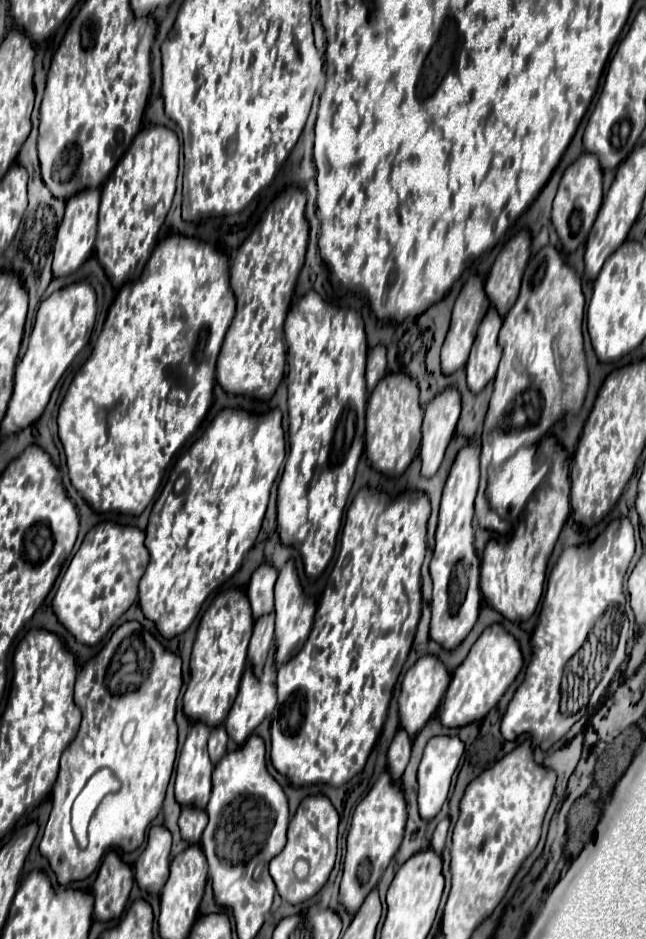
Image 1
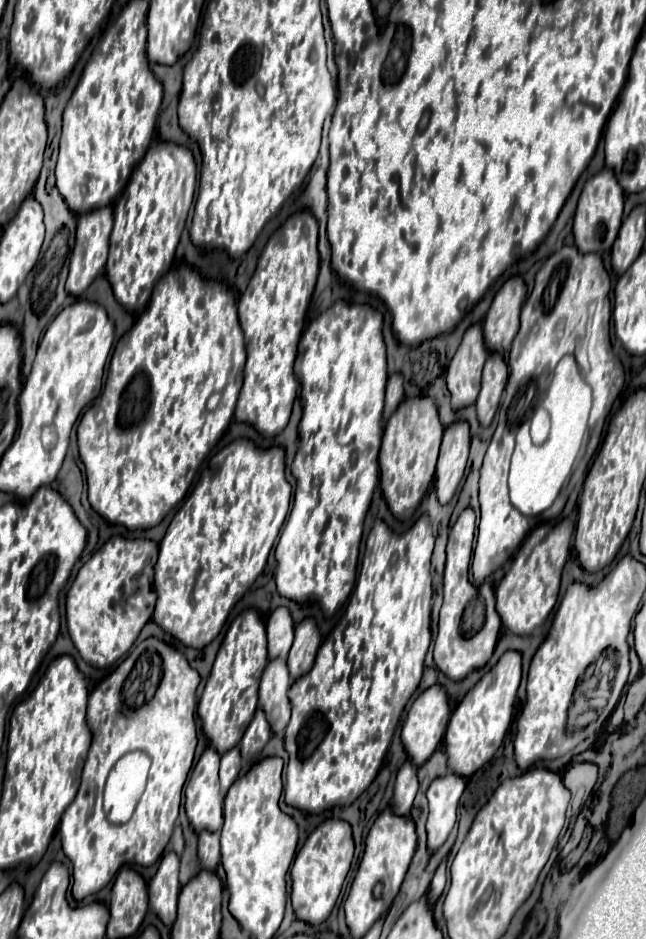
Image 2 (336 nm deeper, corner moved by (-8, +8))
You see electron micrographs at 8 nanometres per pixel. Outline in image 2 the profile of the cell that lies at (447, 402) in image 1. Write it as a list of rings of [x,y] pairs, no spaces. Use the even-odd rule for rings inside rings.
[[[458,421],[446,427],[442,447],[440,447],[440,457],[438,457],[438,467],[436,467],[436,479],[434,479],[434,489],[442,505],[446,505],[454,497],[464,477],[468,449],[470,449],[468,423]]]

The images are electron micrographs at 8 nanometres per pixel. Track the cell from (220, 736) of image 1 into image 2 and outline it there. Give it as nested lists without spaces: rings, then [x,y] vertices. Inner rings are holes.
[[[230,749],[228,753],[222,755],[220,763],[220,783],[222,783],[222,795],[228,793],[230,785],[238,779],[240,773],[240,749]]]

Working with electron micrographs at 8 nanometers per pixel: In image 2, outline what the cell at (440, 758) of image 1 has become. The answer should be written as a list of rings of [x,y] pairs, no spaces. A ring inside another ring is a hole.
[[[448,773],[446,777],[438,777],[432,781],[426,793],[428,803],[430,803],[430,815],[426,823],[430,853],[438,851],[448,839],[456,823],[456,809],[464,793],[464,787],[466,787],[464,777],[458,777],[454,773]]]

